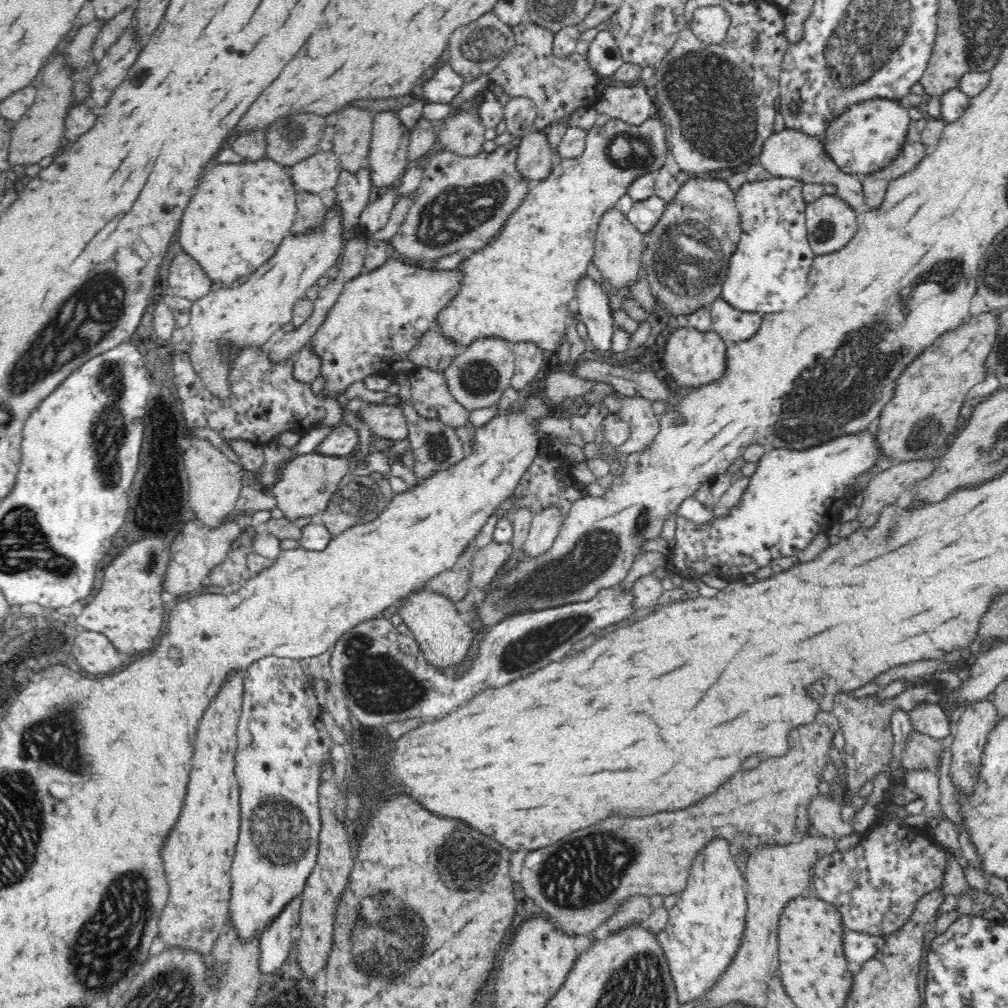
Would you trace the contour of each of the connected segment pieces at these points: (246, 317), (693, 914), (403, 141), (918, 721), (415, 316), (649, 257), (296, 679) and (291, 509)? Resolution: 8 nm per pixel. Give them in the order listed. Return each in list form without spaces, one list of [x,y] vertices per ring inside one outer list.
[[[333,204],[327,208],[327,214],[317,229],[286,236],[275,255],[241,284],[226,289],[212,288],[206,296],[193,302],[186,329],[190,343],[188,355],[194,371],[202,377],[212,395],[220,399],[229,395],[227,376],[231,356],[244,347],[264,347],[278,337],[281,326],[292,320],[296,301],[306,298],[306,290],[317,287],[318,280],[338,264],[344,248],[342,234],[342,215]]]
[[[720,838],[700,852],[696,860],[698,866],[694,864],[690,868],[686,888],[680,892],[678,904],[670,908],[666,928],[658,934],[680,1002],[690,1002],[706,995],[730,966],[744,938],[748,912],[746,882],[734,861],[735,855],[728,850],[728,844],[727,840]]]
[[[386,110],[373,116],[368,168],[376,193],[385,191],[406,172],[410,135],[398,112]]]
[[[922,702],[909,712],[912,728],[930,738],[943,739],[951,736],[952,729],[946,712],[936,702]]]
[[[390,257],[382,266],[350,280],[309,342],[314,353],[322,359],[320,374],[326,379],[324,391],[328,395],[337,395],[365,376],[408,373],[412,369],[408,354],[418,344],[424,332],[436,328],[436,316],[460,291],[460,278],[458,267],[437,270],[434,267],[420,267],[414,262],[410,265]]]
[[[692,176],[680,186],[676,196],[667,203],[658,224],[650,232],[644,233],[643,275],[648,279],[651,294],[659,307],[688,317],[699,308],[710,307],[712,302],[721,297],[721,283],[728,272],[729,259],[736,252],[740,224],[735,192],[726,179]]]
[[[266,656],[255,660],[241,672],[242,681],[244,681],[244,696],[242,696],[242,712],[240,714],[237,730],[238,748],[236,750],[236,779],[240,787],[240,816],[242,824],[240,824],[240,832],[238,838],[238,846],[236,846],[236,854],[234,854],[234,864],[230,870],[230,904],[228,904],[228,917],[232,919],[234,927],[236,927],[236,935],[240,939],[247,941],[254,935],[261,936],[261,932],[269,925],[269,922],[282,912],[282,909],[292,898],[301,896],[308,875],[314,868],[318,847],[319,834],[321,831],[320,807],[319,807],[319,786],[320,773],[323,771],[323,764],[330,761],[330,750],[334,743],[332,742],[326,727],[322,726],[321,707],[316,702],[314,689],[304,690],[302,686],[308,684],[304,678],[304,671],[300,661],[290,658],[279,658],[276,656]]]
[[[316,451],[295,455],[279,469],[278,483],[272,488],[272,494],[277,501],[276,506],[290,521],[321,514],[348,472],[347,457],[322,455]]]

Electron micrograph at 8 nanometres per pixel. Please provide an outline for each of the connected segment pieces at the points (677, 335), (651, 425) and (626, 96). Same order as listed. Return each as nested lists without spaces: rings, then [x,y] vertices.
[[[689,325],[673,329],[662,357],[663,374],[673,378],[678,386],[696,387],[720,380],[726,372],[727,343],[716,331],[700,332]]]
[[[618,389],[614,394],[606,394],[602,403],[610,409],[610,412],[618,416],[630,425],[630,434],[622,444],[614,448],[618,452],[634,453],[644,452],[654,442],[658,430],[660,430],[660,416],[652,411],[652,402],[645,398],[632,398],[626,394],[620,394]]]
[[[632,83],[623,88],[607,87],[594,108],[618,122],[638,126],[650,116],[650,106],[647,84]]]

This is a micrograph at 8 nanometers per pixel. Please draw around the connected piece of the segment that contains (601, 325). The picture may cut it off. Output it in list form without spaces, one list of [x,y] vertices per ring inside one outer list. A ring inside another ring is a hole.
[[[588,275],[576,286],[573,305],[578,310],[580,320],[586,325],[592,344],[598,353],[610,354],[615,324],[607,295],[608,288]]]

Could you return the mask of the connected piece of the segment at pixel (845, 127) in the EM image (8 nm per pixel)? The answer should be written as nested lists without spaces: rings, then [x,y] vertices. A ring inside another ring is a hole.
[[[888,99],[866,100],[852,105],[844,114],[836,116],[821,137],[825,152],[848,174],[868,175],[886,168],[903,150],[907,142],[908,124],[911,119],[908,110],[898,101]]]

